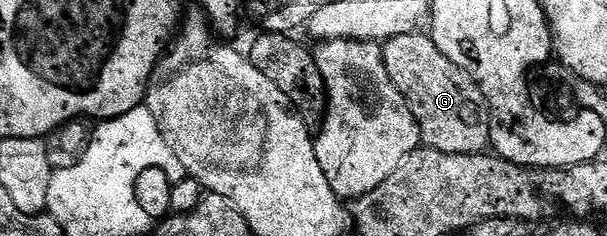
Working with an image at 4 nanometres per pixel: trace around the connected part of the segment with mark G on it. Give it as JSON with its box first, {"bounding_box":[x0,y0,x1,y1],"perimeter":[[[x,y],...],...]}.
{"bounding_box":[383,32,492,155],"perimeter":[[[427,32],[398,35],[383,42],[386,71],[408,100],[410,111],[420,128],[423,144],[430,149],[454,155],[483,153],[492,144],[492,112],[488,110],[476,80],[458,63],[450,63]]]}

